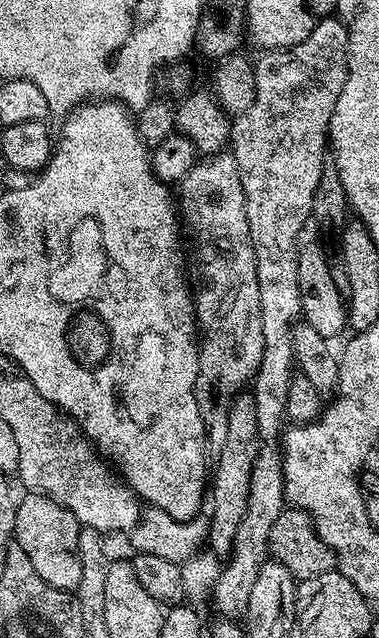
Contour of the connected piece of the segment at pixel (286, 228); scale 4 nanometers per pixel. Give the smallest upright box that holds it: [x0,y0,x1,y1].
[212,18,350,621]

